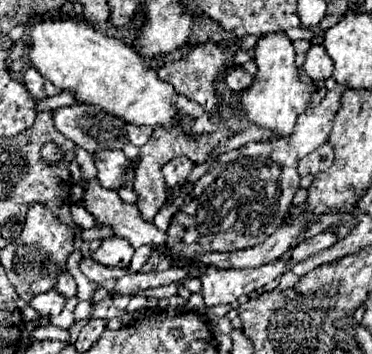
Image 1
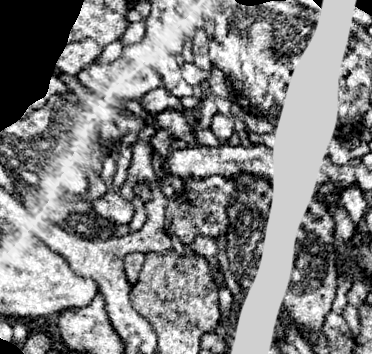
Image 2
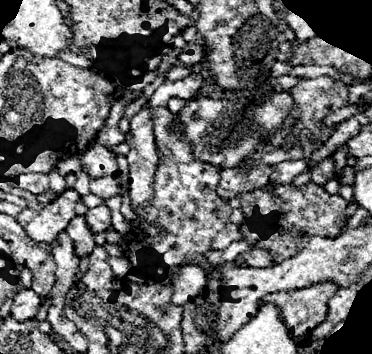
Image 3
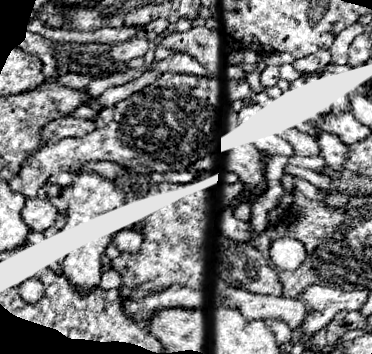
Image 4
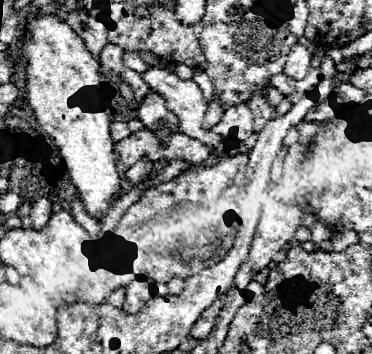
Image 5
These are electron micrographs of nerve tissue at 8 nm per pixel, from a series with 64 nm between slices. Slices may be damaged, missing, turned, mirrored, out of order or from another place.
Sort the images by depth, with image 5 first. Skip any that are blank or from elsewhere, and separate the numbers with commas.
5, 1, 4, 2, 3

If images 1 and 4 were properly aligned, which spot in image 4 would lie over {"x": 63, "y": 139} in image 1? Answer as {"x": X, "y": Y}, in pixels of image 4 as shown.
{"x": 273, "y": 261}

